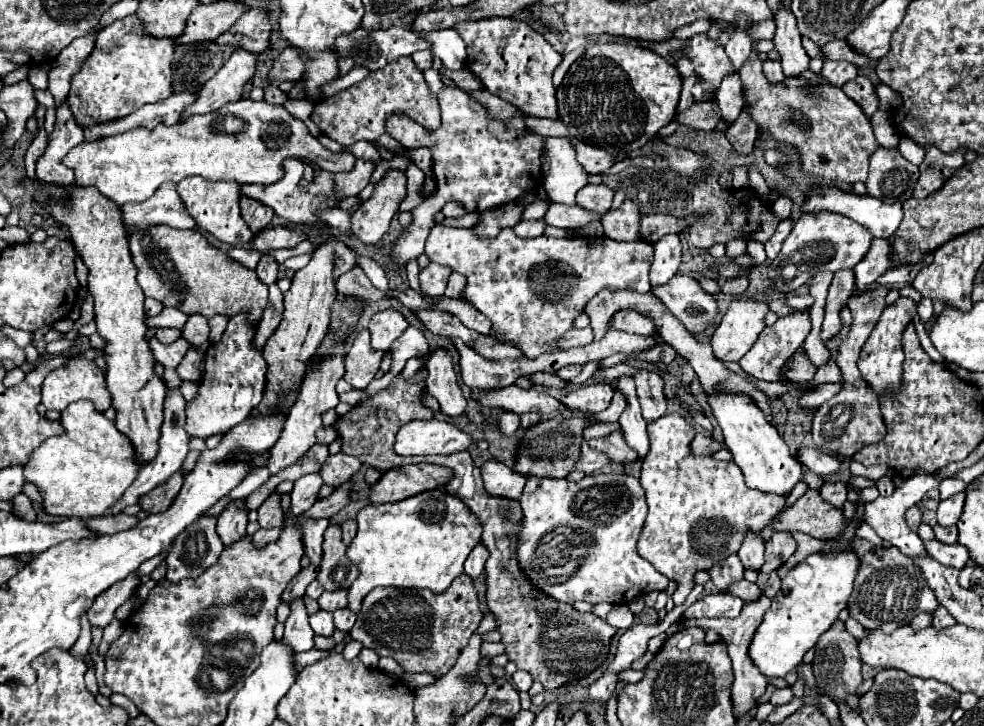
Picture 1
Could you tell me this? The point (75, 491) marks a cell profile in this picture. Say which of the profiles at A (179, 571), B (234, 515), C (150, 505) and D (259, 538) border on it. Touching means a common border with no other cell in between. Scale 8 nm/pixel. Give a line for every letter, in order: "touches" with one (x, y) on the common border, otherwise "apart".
A: apart
B: apart
C: apart
D: apart

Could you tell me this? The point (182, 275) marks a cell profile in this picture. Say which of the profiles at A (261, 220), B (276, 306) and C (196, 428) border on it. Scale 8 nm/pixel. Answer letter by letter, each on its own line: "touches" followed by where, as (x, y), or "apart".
A: apart
B: touches (265, 306)
C: touches (246, 319)

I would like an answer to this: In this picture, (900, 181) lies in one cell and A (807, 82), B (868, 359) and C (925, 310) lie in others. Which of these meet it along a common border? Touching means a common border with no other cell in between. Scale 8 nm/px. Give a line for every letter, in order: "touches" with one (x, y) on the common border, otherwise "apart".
A: touches (868, 164)
B: apart
C: apart

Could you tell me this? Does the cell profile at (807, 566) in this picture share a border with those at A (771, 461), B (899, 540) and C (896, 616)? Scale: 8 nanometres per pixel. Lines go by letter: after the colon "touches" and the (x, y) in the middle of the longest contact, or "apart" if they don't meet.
A: apart
B: apart
C: touches (855, 573)

